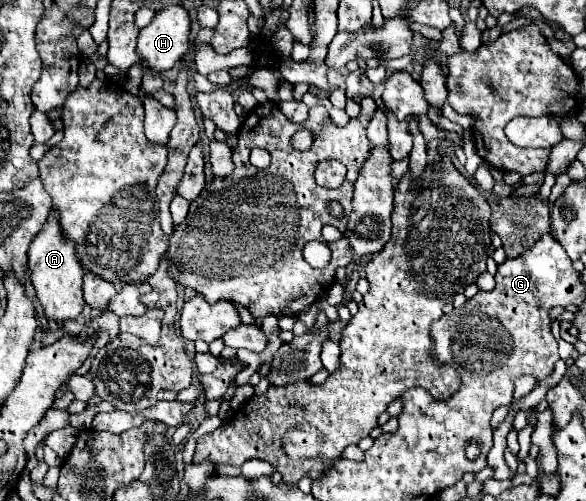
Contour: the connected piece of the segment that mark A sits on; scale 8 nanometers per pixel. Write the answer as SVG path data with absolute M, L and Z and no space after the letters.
M51 210L51 216L47 224L41 228L41 232L33 238L29 246L29 268L31 268L31 280L33 288L37 292L37 298L41 306L45 308L45 316L53 322L63 322L67 318L75 318L81 314L85 300L81 292L81 278L85 270L81 268L81 262L77 260L75 248L71 240L65 240L61 232L61 224L57 222L57 212Z

